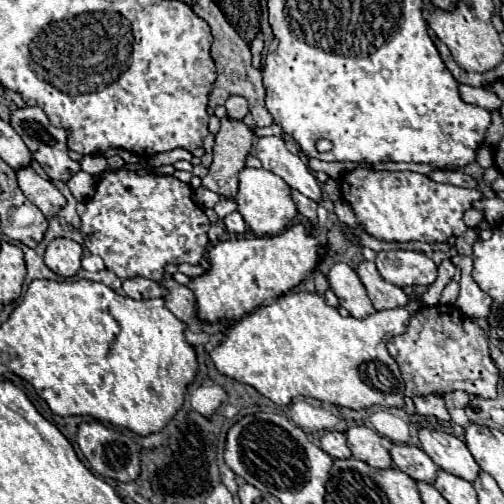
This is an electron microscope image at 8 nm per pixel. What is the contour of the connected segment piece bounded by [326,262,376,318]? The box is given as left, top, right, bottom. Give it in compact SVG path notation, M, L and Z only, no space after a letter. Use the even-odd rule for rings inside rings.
M342 262L334 264L326 278L330 282L332 292L338 296L340 306L346 308L354 318L364 318L376 312L354 268Z

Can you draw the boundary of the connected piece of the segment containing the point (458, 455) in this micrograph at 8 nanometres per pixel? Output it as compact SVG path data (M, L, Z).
M420 428L418 440L420 440L422 450L442 470L446 470L454 476L460 476L468 482L472 482L476 478L476 474L480 472L480 466L476 464L470 450L466 448L466 444L460 438L456 438L448 432L436 430L436 428Z

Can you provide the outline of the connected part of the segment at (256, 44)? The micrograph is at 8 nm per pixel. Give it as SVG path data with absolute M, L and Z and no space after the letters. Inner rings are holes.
M256 36L250 44L252 54L252 66L254 68L260 68L260 60L262 60L262 48L264 48L264 42L262 42L262 36Z

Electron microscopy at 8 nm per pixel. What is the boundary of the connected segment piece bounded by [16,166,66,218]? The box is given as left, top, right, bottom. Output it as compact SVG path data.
M24 166L16 170L16 174L24 196L34 202L46 218L52 218L66 204L66 198L58 192L58 188L50 180L40 178L32 166Z

